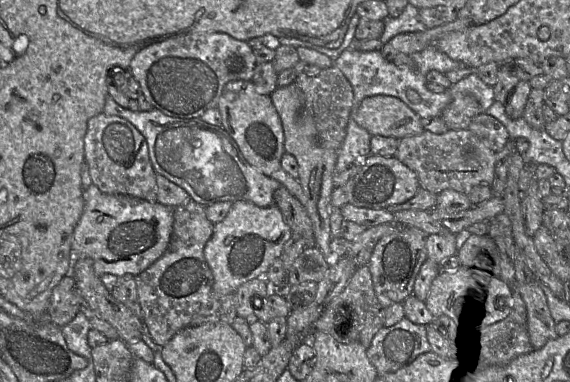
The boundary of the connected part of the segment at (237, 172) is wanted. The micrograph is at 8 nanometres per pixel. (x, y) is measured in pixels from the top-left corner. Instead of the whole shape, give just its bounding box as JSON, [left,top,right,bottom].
[104,95,282,207]

